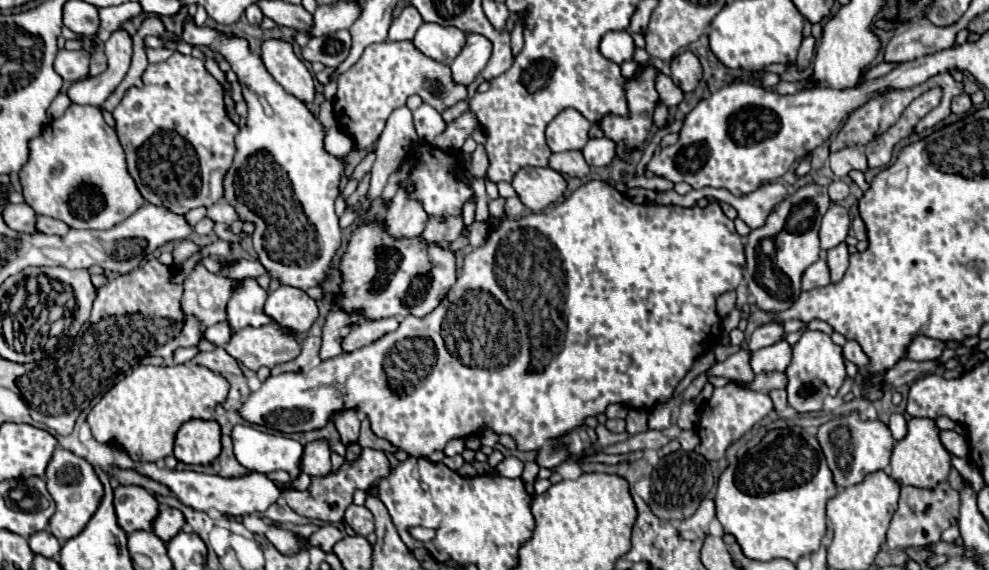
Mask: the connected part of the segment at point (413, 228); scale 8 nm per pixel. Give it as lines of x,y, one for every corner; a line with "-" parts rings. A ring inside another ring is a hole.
398,188
396,196
386,214
386,228
394,236
420,236
422,228
426,228
428,216
422,212
422,204
418,200
410,200
406,196
406,188

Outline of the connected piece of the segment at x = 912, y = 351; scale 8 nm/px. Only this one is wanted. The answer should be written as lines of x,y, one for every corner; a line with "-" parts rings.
916,336
906,350
906,356
910,360
934,360
944,350
946,350
946,342
934,340
934,338
928,338
928,336

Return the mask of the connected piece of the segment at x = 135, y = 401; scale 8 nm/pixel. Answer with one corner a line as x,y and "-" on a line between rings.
198,364
140,366
102,396
90,410
88,424
100,444
114,440
134,462
156,462
172,454
176,432
184,422
212,420
216,406
224,404
228,390
230,384
222,374

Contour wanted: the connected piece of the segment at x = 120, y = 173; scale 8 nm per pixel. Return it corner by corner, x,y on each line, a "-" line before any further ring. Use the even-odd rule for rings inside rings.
72,104
62,118
52,120
40,136
30,140
30,160
20,170
20,184
24,202
36,212
44,214
56,220
62,220
70,228
92,228
92,230
106,230
122,220
126,220
130,214
134,214
142,204
144,198
140,196
132,176
126,170
126,160
122,146
118,142
118,136
114,128
110,128
100,108
96,106
80,106

